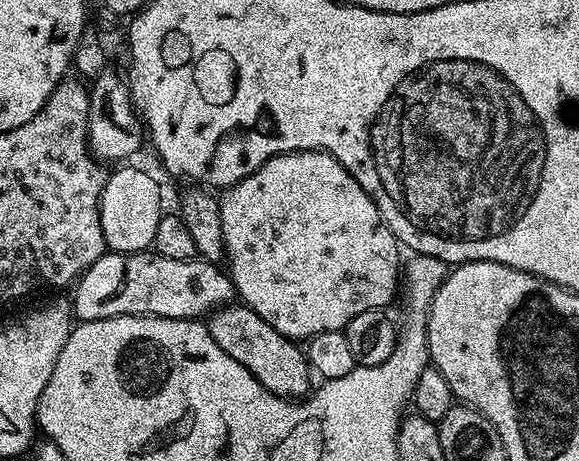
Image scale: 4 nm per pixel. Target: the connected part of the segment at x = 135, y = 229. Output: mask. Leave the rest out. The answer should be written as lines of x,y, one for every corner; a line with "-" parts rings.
124,164
107,175
100,197
100,219
104,244
117,254
138,254
152,246
154,232
158,232
160,210
160,186
144,170

